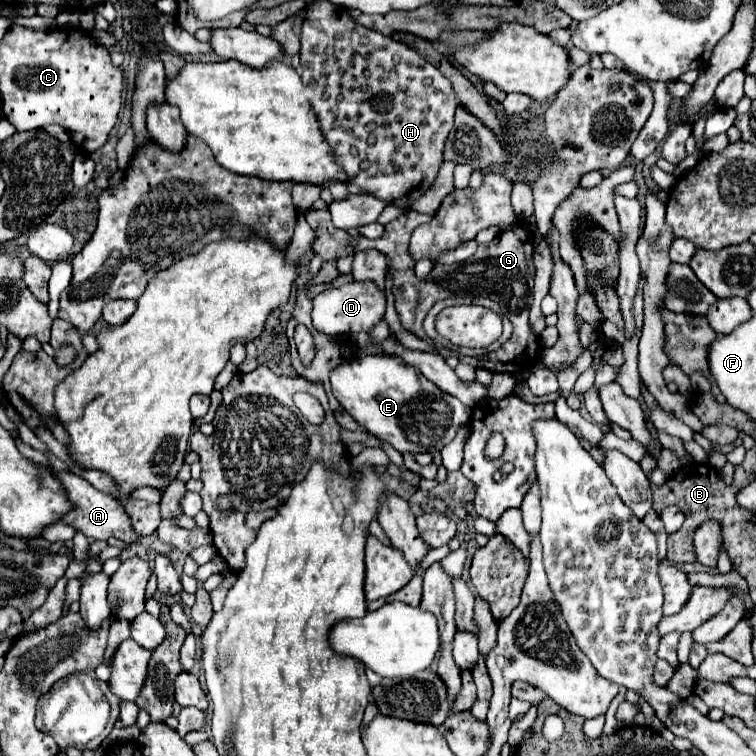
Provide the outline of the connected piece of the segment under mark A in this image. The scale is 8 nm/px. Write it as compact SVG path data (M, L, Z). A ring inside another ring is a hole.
M58 471L56 477L60 479L60 483L64 483L64 491L68 491L68 497L72 499L72 503L76 503L76 511L72 511L74 515L64 517L66 523L70 523L76 531L82 531L86 537L94 537L94 539L100 539L100 541L116 537L116 539L124 541L126 545L138 543L140 535L132 529L132 521L130 521L128 513L124 511L124 503L112 499L110 495L100 493L86 479L82 479L82 477L78 477L70 471Z

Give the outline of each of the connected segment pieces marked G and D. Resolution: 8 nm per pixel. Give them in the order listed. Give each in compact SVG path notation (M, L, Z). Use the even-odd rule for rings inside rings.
M328 209L306 211L304 215L316 233L316 243L312 247L322 257L322 261L328 261L328 259L334 261L340 257L348 257L348 255L354 255L356 251L362 251L362 249L376 249L386 255L388 275L392 275L392 281L394 281L392 293L396 299L396 311L398 311L400 323L408 331L414 331L414 335L418 335L420 339L424 339L422 321L436 301L448 299L452 295L452 291L454 291L454 295L488 295L496 303L500 303L502 309L510 311L510 321L514 325L512 355L498 357L504 353L500 353L500 351L496 353L496 373L520 373L526 369L526 363L536 361L540 345L538 345L538 335L532 331L532 325L528 321L528 313L530 313L530 305L532 305L532 291L534 291L534 275L536 275L536 267L532 261L534 243L532 243L530 231L526 227L522 227L522 223L518 223L516 227L512 227L508 231L502 231L492 243L480 245L476 255L464 263L454 263L454 265L436 263L434 269L430 271L430 275L424 281L418 281L414 277L414 259L410 257L410 251L408 251L408 239L412 235L412 231L418 225L430 221L432 215L408 211L400 219L394 219L392 223L388 223L386 231L380 239L366 239L362 235L350 237L346 231L342 233L340 229L336 229L332 225ZM536 347L538 347L538 351L536 351Z
M354 281L338 289L328 289L314 297L312 301L312 325L326 335L354 335L360 331L370 331L386 311L384 293L370 281Z

